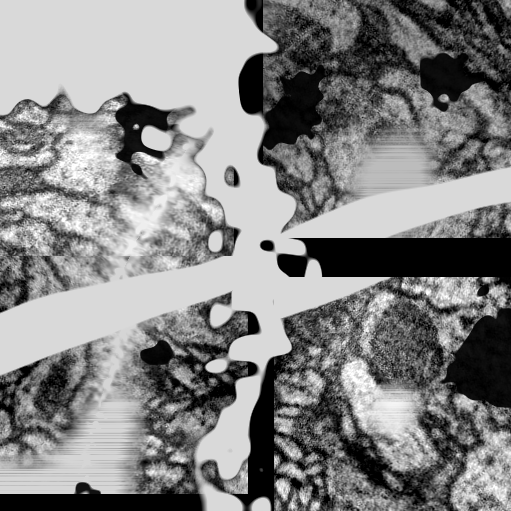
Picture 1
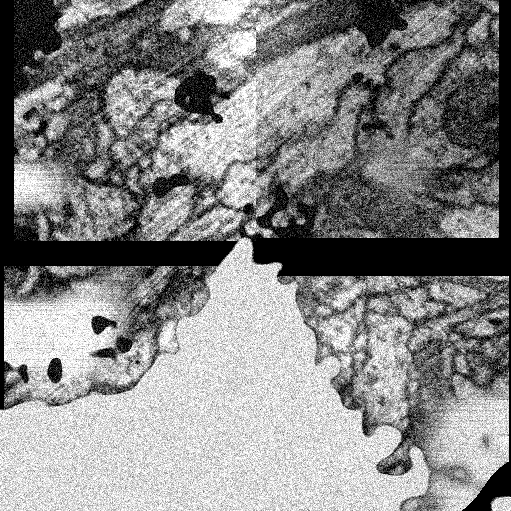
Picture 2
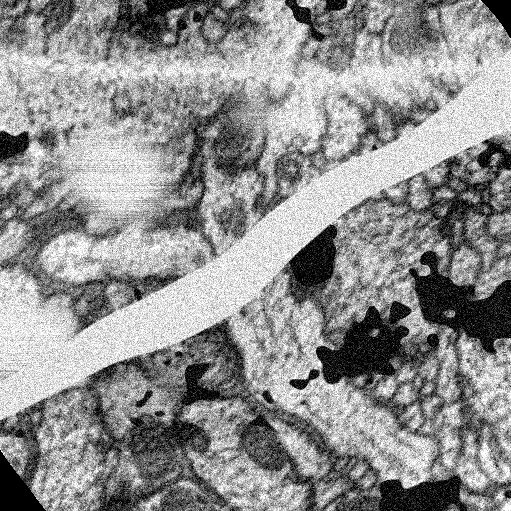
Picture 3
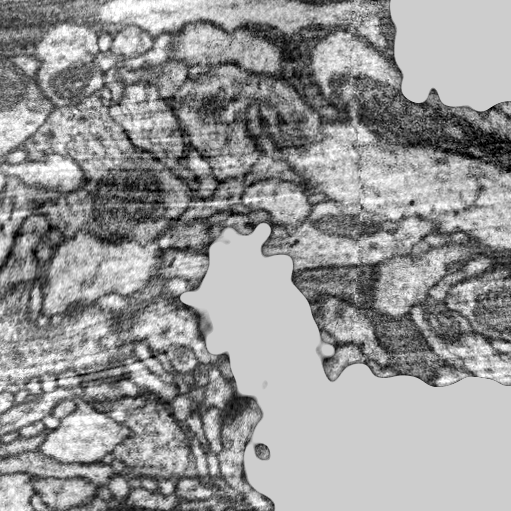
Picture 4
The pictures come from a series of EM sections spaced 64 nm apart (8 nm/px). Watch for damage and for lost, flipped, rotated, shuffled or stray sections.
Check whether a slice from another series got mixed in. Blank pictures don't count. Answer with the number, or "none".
3

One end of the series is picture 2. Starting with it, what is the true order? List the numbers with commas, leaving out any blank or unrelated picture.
2, 4, 1

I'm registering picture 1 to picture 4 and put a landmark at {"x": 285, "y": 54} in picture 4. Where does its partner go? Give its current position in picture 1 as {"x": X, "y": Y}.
{"x": 371, "y": 57}

